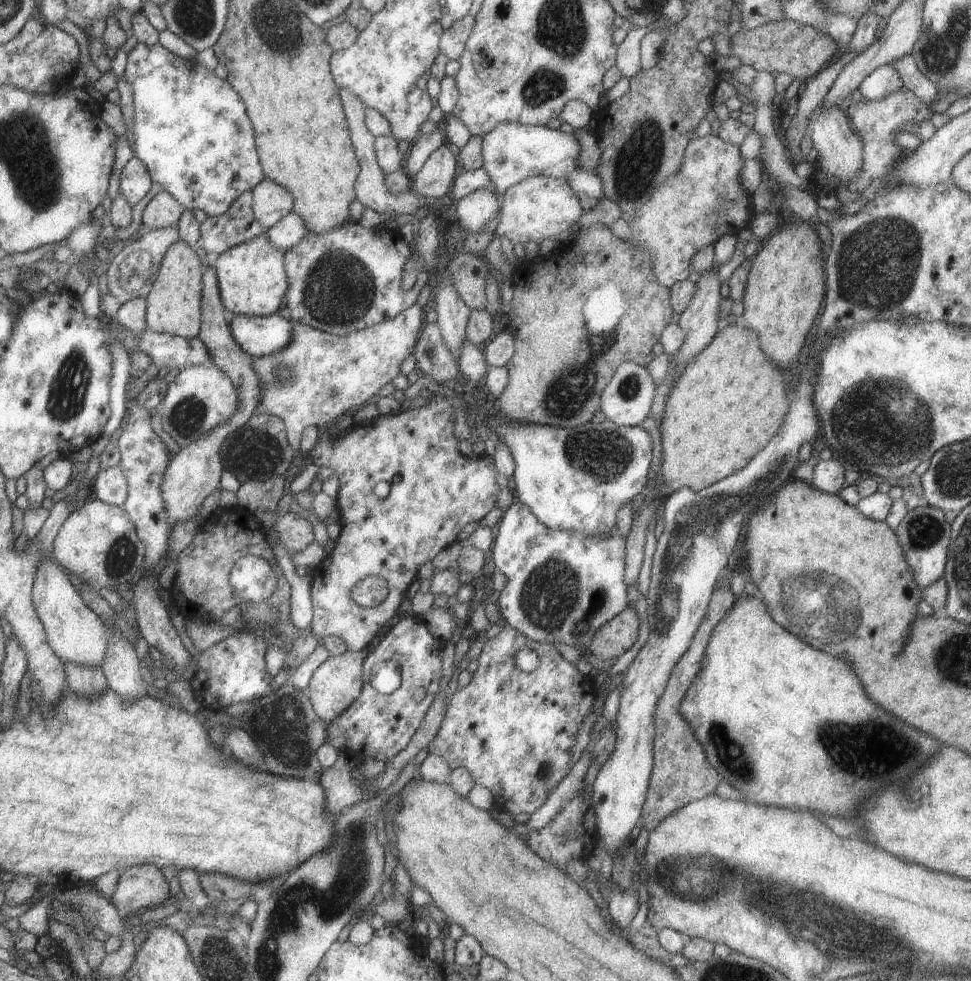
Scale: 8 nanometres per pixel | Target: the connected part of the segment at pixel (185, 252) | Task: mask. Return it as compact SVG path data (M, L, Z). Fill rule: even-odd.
M183 239L167 247L161 259L151 290L147 293L145 322L146 328L158 333L167 333L183 338L193 338L200 331L201 279L205 267L201 265L194 249Z

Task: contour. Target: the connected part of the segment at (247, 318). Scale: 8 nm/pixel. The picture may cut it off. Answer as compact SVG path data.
M277 313L267 316L226 314L231 336L250 357L272 353L285 346L292 337L289 320Z

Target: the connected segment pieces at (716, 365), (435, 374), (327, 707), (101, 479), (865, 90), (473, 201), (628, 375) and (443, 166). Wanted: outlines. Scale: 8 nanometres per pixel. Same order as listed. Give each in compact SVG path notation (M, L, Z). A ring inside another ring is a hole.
M739 322L719 328L713 340L701 352L698 352L697 356L694 356L694 359L685 367L666 398L662 421L658 424L662 455L660 470L664 478L664 484L671 487L673 491L681 487L689 487L691 490L700 491L727 475L732 475L734 472L741 470L771 440L771 437L775 436L785 418L790 400L789 394L785 394L785 384L783 384L785 378L783 376L782 370L761 350L758 343L758 334L753 329L741 325Z
M423 323L414 351L415 366L436 383L451 384L460 374L456 358L440 335L437 323Z
M367 650L345 651L327 657L311 675L307 693L316 715L326 723L338 717L362 691L362 664Z
M119 464L96 472L93 494L100 501L122 508L127 491L126 478Z
M881 65L865 75L857 89L866 99L877 100L901 86L902 80L895 70L889 65Z
M488 188L473 189L463 198L455 202L457 222L469 232L484 230L484 224L498 212L500 206L498 196Z
M627 361L615 369L600 396L600 411L605 418L618 425L635 426L649 414L655 383L646 367Z
M441 143L430 155L421 170L410 181L410 190L420 197L440 197L449 194L459 162Z

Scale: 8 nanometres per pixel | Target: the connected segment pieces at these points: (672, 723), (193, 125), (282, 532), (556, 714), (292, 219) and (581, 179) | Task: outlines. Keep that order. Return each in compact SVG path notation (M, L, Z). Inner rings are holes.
M717 579L705 616L697 627L689 648L672 670L663 694L657 700L654 712L656 733L654 734L652 746L654 750L652 771L646 797L643 806L641 806L641 814L639 815L641 828L644 827L648 831L657 826L657 823L661 822L661 819L664 820L669 813L679 810L688 802L713 795L717 784L723 779L717 770L709 764L703 747L694 737L691 727L685 722L684 718L681 718L678 706L685 691L690 687L693 677L699 670L700 660L705 656L708 638L713 627L721 618L724 618L725 613L733 604L734 598L731 589L729 589L729 581L727 579Z
M138 42L126 54L126 67L124 69L123 79L131 86L133 92L134 131L130 139L134 142L134 156L139 158L146 166L151 180L160 184L161 190L173 196L184 209L201 210L207 217L223 214L237 198L238 194L241 194L244 190L252 190L261 179L265 178L262 174L261 165L259 164L256 146L254 145L254 130L247 116L245 105L226 80L219 79L213 71L205 69L195 60L178 57L164 47L161 47L158 42L154 45L146 45Z
M293 512L277 515L275 530L279 542L287 552L303 550L314 541L311 523Z
M503 622L496 628L498 633L484 642L477 669L471 673L468 684L455 689L448 699L442 723L427 746L428 753L443 758L450 771L457 764L481 764L483 772L491 772L497 784L490 790L495 810L529 816L570 770L569 748L575 744L577 730L593 708L595 687L588 677L561 657L552 643L533 641ZM523 647L532 650L538 658L537 666L529 672L523 672L514 661L516 652Z
M293 211L265 230L269 242L284 251L293 248L307 233L309 229L304 220Z
M577 168L565 180L578 196L578 202L583 211L595 208L598 201L604 198L601 179L584 168Z

